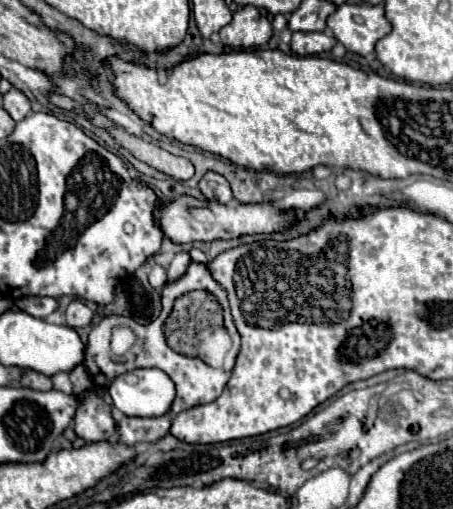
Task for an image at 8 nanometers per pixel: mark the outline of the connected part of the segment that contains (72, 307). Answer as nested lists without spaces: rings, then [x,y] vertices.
[[[73,300],[69,306],[67,306],[67,324],[71,328],[83,328],[83,326],[89,326],[91,320],[93,320],[93,310],[83,302],[83,300]]]

